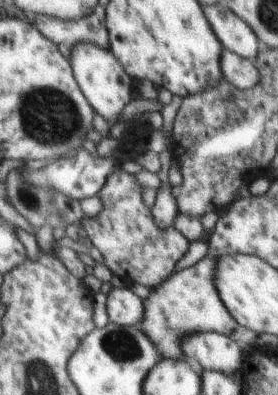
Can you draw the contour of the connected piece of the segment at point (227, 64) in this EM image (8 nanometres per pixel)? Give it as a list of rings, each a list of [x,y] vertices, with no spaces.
[[[223,50],[219,55],[219,67],[222,69],[223,81],[234,87],[251,88],[257,82],[257,71],[254,64],[233,51]]]

